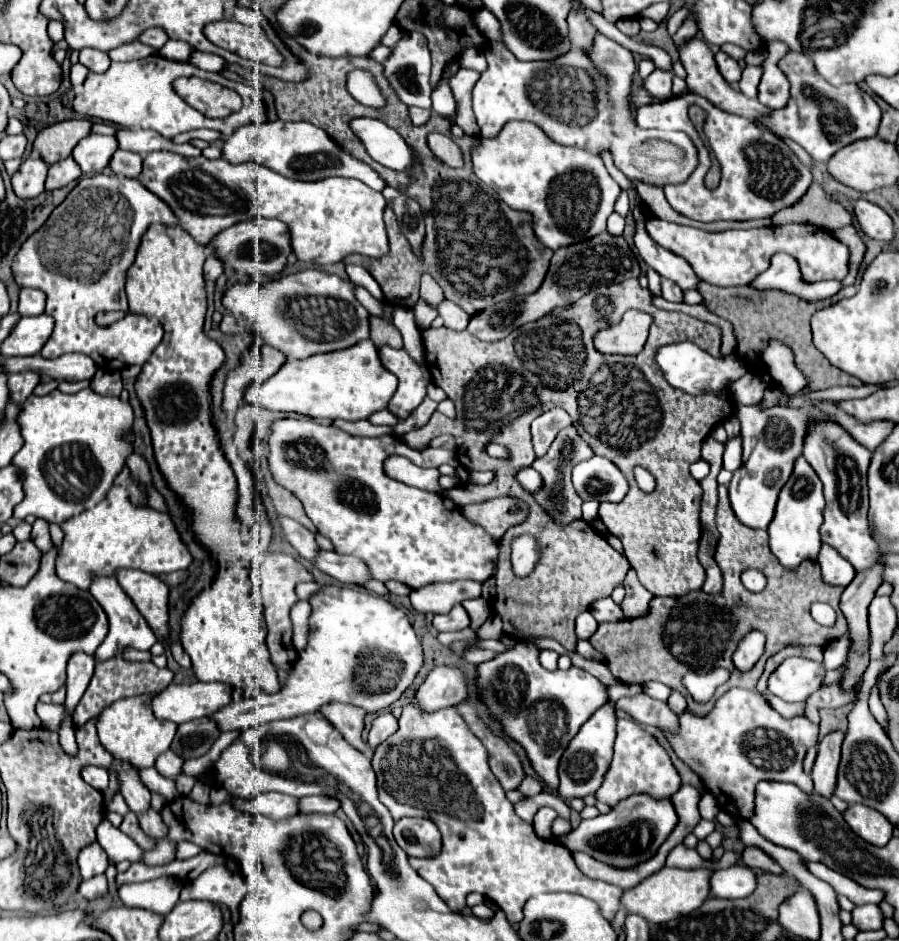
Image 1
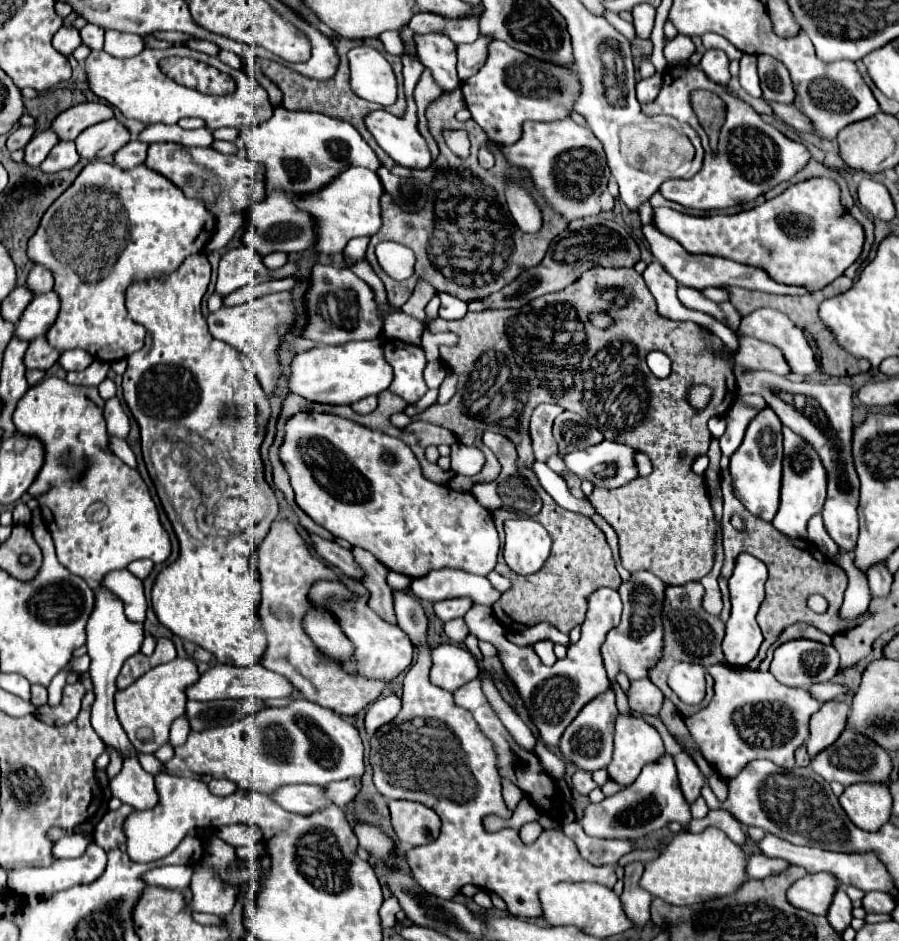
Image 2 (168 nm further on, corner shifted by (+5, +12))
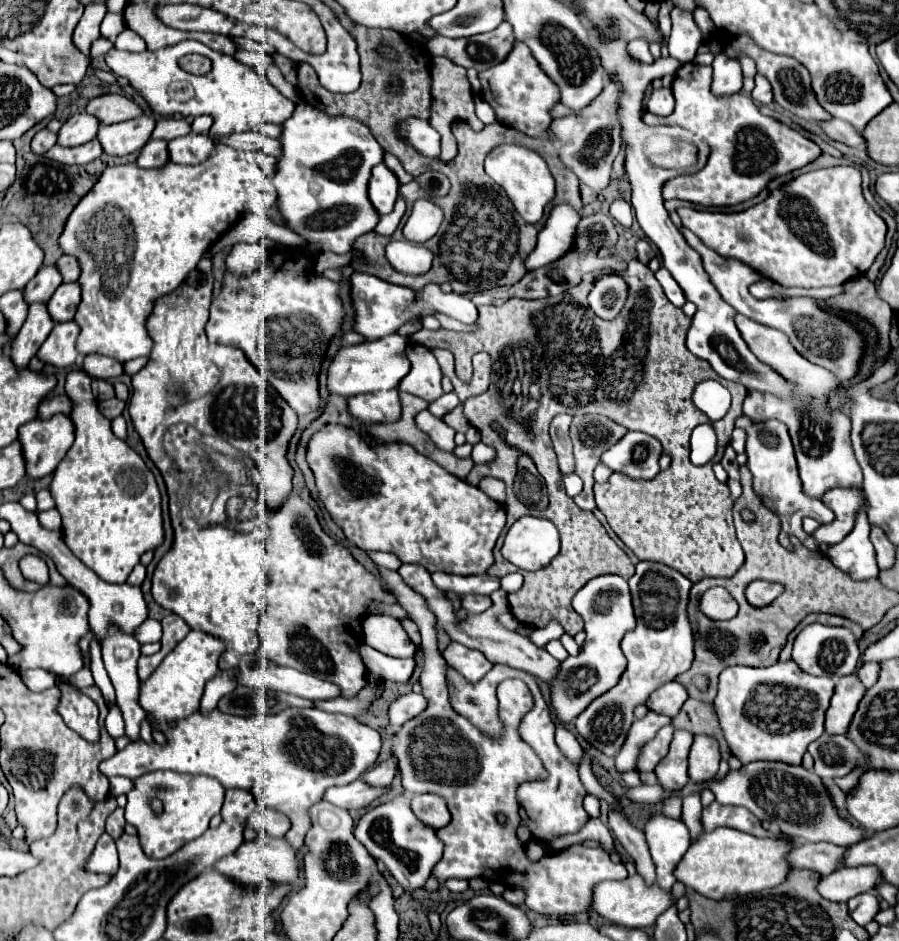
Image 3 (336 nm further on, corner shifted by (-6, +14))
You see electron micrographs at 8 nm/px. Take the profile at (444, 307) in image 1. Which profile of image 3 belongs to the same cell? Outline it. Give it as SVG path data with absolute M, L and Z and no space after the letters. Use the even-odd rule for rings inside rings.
M354 272L350 276L350 296L352 296L352 304L354 304L352 330L356 334L364 336L366 340L380 340L388 334L394 334L408 320L420 320L422 316L428 316L434 310L442 312L446 316L452 316L464 324L474 324L476 314L478 314L472 300L468 300L466 296L454 294L454 292L444 294L438 284L428 284L424 290L414 292L404 286L396 286L386 280L380 280L368 272Z

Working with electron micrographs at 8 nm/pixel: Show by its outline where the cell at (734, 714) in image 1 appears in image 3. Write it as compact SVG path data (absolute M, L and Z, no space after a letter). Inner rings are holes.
M792 660L768 668L728 666L720 674L714 710L732 756L742 764L754 760L780 760L802 764L808 746L824 732L824 712L830 704L834 682L804 674Z

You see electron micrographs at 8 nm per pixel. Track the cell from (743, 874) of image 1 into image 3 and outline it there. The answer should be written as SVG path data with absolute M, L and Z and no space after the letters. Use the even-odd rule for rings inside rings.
M802 844L798 848L794 848L788 856L786 856L786 862L792 870L814 870L818 874L830 874L832 870L836 870L840 864L840 856L846 848L838 848L834 844Z

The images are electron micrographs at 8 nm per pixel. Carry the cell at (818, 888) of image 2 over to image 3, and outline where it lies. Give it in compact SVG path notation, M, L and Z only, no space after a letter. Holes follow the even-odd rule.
M858 866L858 868L838 868L828 876L822 876L816 890L822 898L830 902L848 902L852 896L860 892L874 890L880 880L880 872L874 866Z

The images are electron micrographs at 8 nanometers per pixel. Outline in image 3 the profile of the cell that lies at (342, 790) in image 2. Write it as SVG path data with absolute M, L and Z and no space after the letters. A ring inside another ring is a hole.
M390 758L388 762L382 762L362 774L362 780L372 788L388 788L396 774L396 758Z

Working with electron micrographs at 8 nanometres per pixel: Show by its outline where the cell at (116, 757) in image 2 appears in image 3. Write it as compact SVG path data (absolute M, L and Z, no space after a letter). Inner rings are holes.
M114 704L106 716L106 732L118 740L122 734L124 734L124 720L122 720L122 714L120 714L120 708Z

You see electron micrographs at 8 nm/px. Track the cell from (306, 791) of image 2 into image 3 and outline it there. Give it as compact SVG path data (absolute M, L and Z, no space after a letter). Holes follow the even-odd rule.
M356 780L348 786L332 786L324 792L324 800L334 804L334 806L340 806L340 808L346 808L346 810L352 810L352 808L366 808L374 798L378 798L380 794L386 794L388 788L384 790L376 790L372 786L366 786L362 780Z

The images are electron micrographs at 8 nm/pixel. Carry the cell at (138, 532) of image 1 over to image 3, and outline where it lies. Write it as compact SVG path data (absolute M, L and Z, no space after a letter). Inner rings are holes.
M80 370L70 372L66 378L66 394L76 402L76 408L72 410L76 440L54 470L50 492L56 502L56 510L62 516L64 542L72 550L72 554L90 570L94 570L102 580L110 584L122 584L126 582L132 568L140 562L140 556L144 552L156 550L164 544L160 490L156 486L154 474L148 470L144 460L124 440L118 440L112 434L110 420L100 414L90 382L92 378Z

